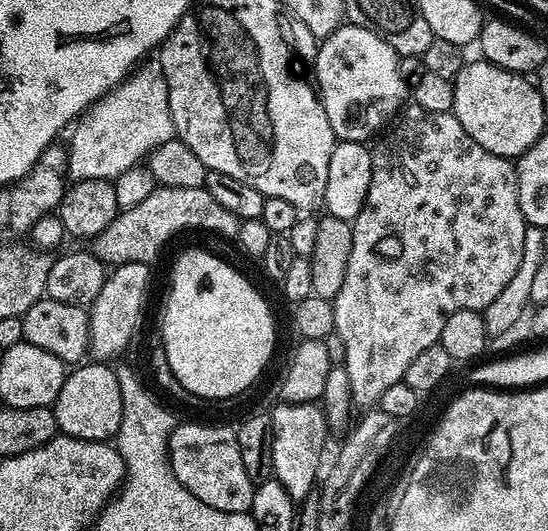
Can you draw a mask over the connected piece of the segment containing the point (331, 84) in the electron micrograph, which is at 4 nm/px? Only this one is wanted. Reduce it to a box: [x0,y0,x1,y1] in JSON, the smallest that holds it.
[312,22,408,141]

